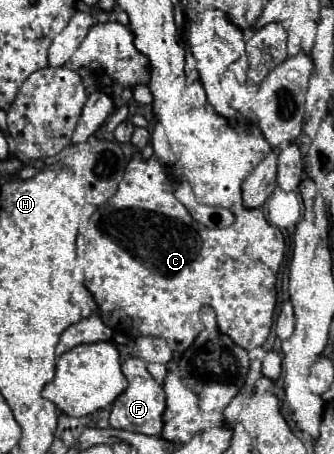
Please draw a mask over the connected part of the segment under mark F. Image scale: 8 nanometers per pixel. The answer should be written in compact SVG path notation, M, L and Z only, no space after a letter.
M130 357L122 363L122 373L128 379L128 389L118 397L118 401L112 403L110 411L110 425L114 429L126 429L136 431L144 435L160 435L162 433L162 413L164 413L164 389L160 383L152 379L152 375L146 369L146 361L140 357Z

